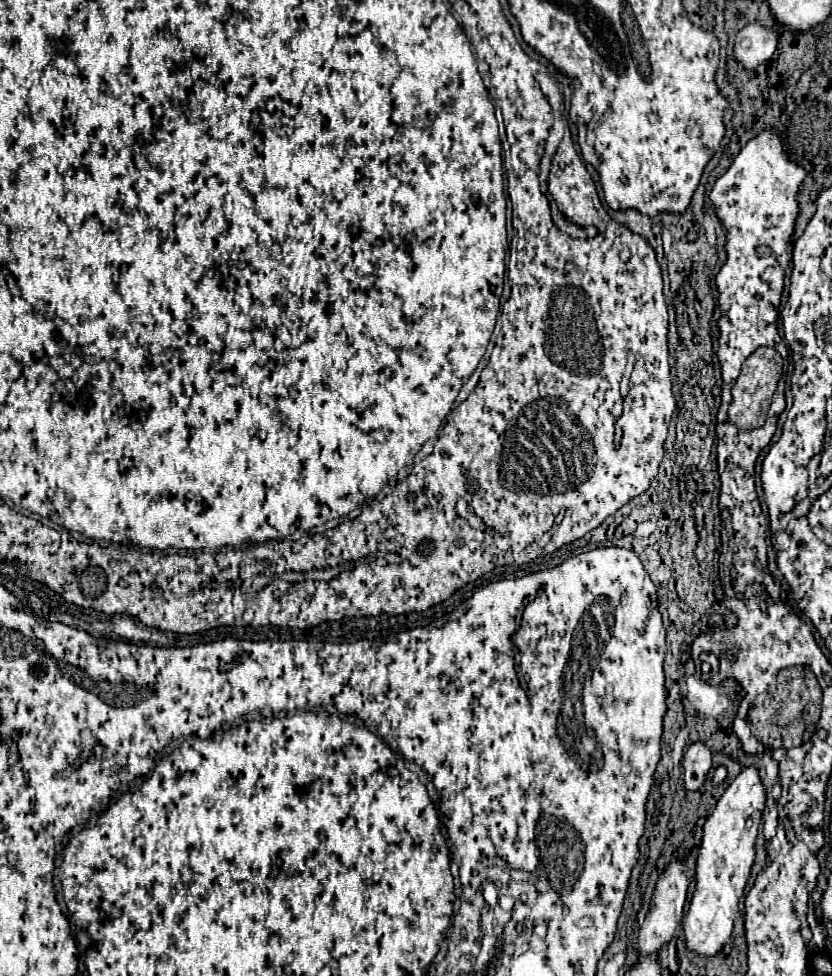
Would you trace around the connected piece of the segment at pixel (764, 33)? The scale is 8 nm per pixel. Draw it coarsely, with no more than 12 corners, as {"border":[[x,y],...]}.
{"border":[[752,21],[738,31],[734,57],[746,69],[772,59],[778,33]]}

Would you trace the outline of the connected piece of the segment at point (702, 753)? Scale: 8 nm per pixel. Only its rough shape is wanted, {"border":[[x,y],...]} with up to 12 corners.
{"border":[[702,741],[684,751],[684,787],[702,787],[712,767],[712,753]]}

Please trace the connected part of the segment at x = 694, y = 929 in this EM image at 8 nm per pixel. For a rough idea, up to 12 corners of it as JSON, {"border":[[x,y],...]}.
{"border":[[744,767],[704,823],[686,947],[732,935],[766,791]]}

